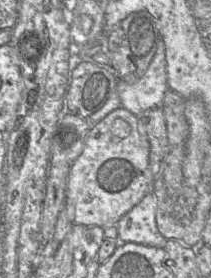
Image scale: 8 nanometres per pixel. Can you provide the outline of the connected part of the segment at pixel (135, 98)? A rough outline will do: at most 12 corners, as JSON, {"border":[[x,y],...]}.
{"border":[[165,43],[135,83],[118,80],[121,107],[133,114],[162,107]]}

